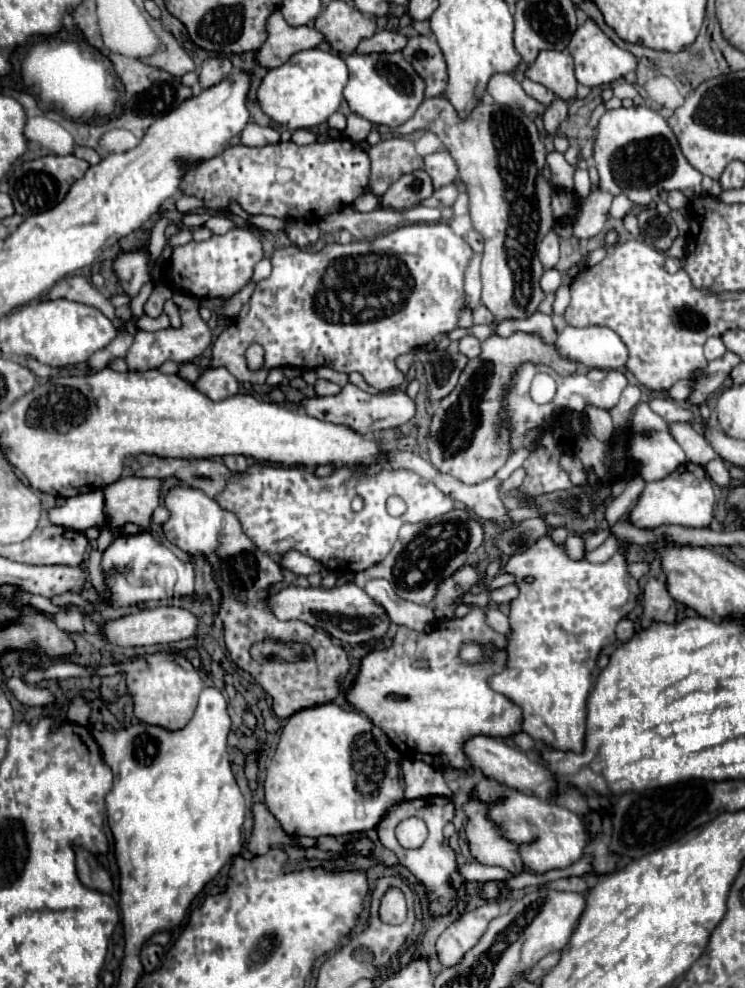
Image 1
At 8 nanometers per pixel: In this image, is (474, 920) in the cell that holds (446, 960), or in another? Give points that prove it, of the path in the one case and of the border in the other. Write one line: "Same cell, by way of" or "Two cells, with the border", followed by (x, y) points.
Same cell, by way of (449, 937)

